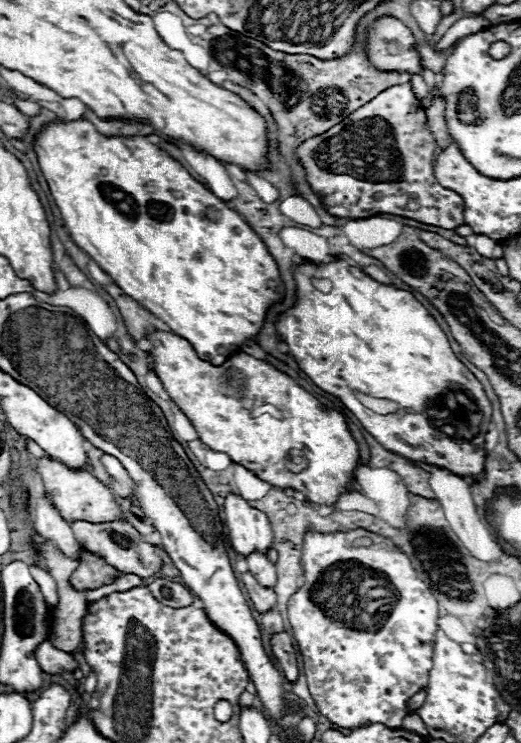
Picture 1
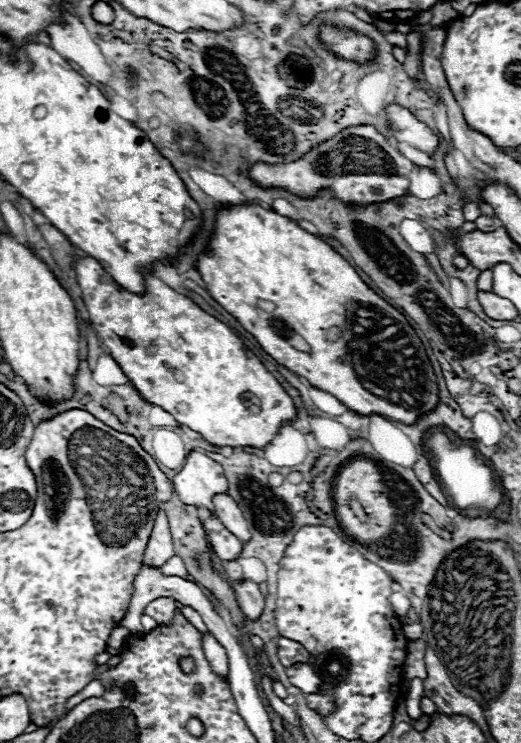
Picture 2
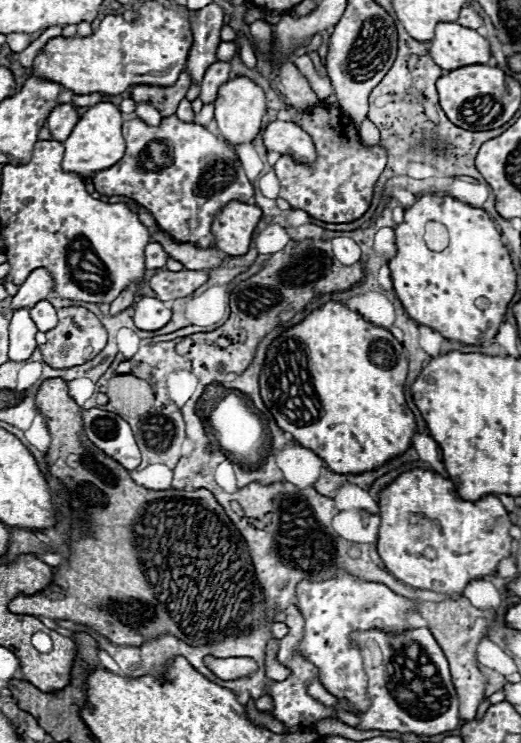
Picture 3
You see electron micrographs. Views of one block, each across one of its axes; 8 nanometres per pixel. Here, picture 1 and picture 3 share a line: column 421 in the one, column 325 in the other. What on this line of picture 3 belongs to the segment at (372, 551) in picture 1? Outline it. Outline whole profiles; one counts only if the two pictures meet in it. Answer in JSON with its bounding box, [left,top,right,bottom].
[296,572,416,712]

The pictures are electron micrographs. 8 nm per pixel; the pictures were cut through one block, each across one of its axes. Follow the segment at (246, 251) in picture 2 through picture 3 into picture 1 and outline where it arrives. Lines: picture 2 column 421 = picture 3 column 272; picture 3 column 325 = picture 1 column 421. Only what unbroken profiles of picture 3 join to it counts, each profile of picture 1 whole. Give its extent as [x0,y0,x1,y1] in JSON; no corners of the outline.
[274,258,492,476]

